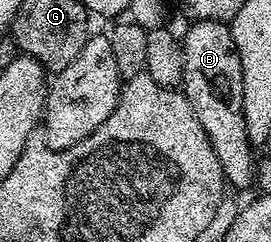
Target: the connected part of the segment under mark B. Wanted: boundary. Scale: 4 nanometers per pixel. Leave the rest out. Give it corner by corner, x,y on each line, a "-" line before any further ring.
199,19
190,22
185,35
181,39
181,52
183,53
183,77
179,84
180,90
192,105
197,114
199,125
207,133
211,145
215,149
217,166
220,174
224,175
225,182
230,188
245,187
252,184
255,179
254,148
247,137
247,125
243,118
243,69
237,46
233,40
233,33
228,22
220,19

